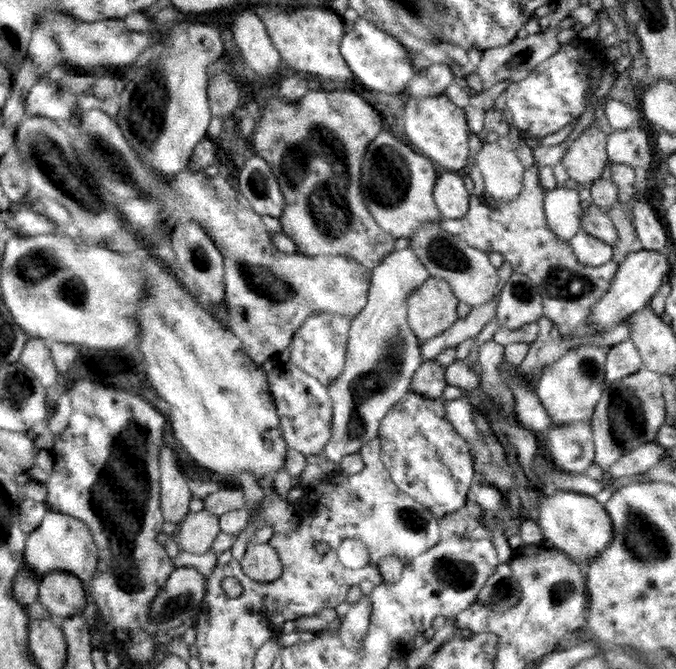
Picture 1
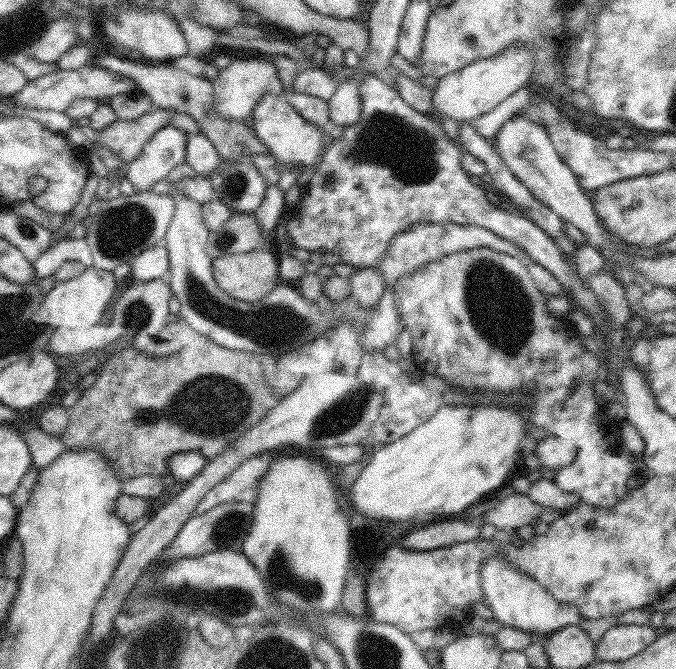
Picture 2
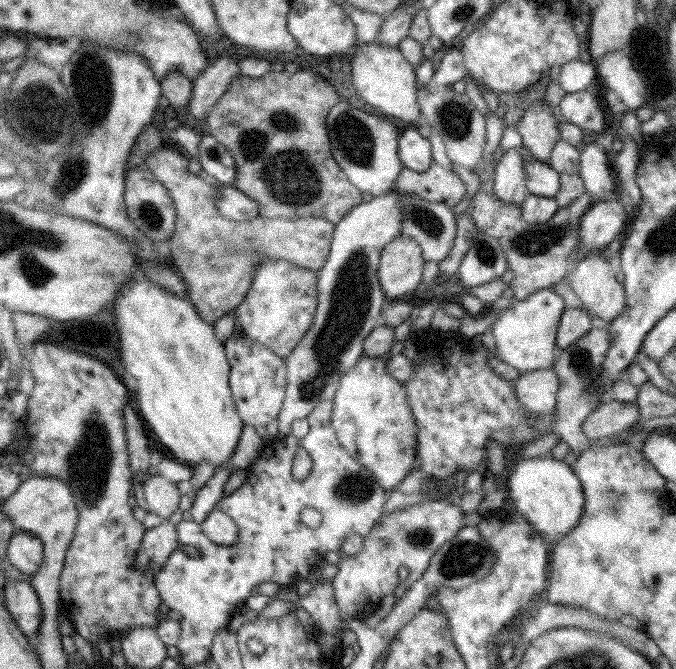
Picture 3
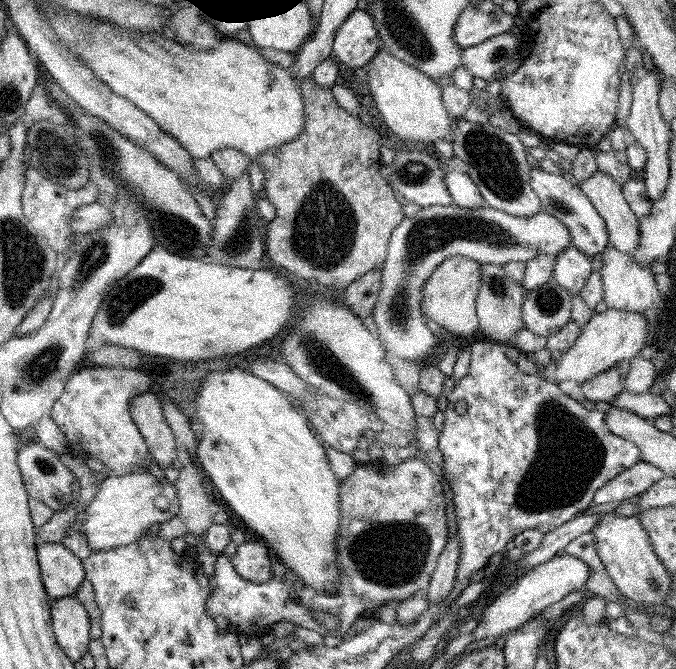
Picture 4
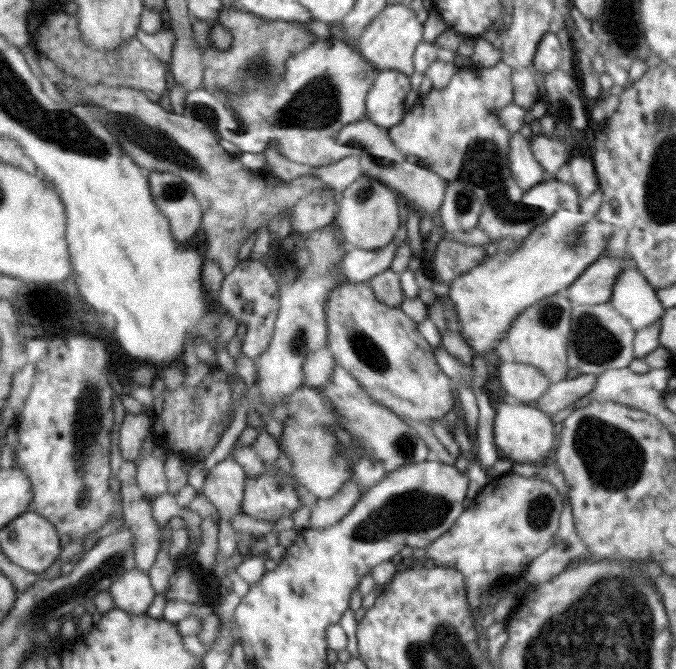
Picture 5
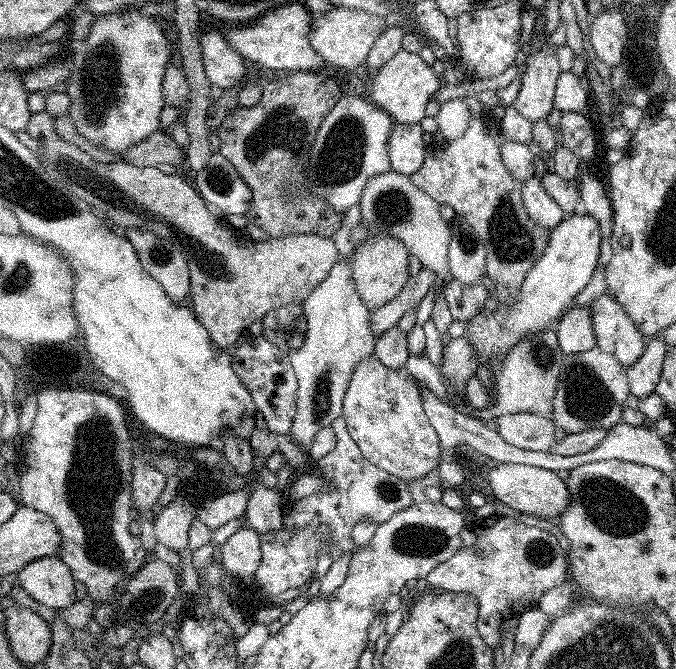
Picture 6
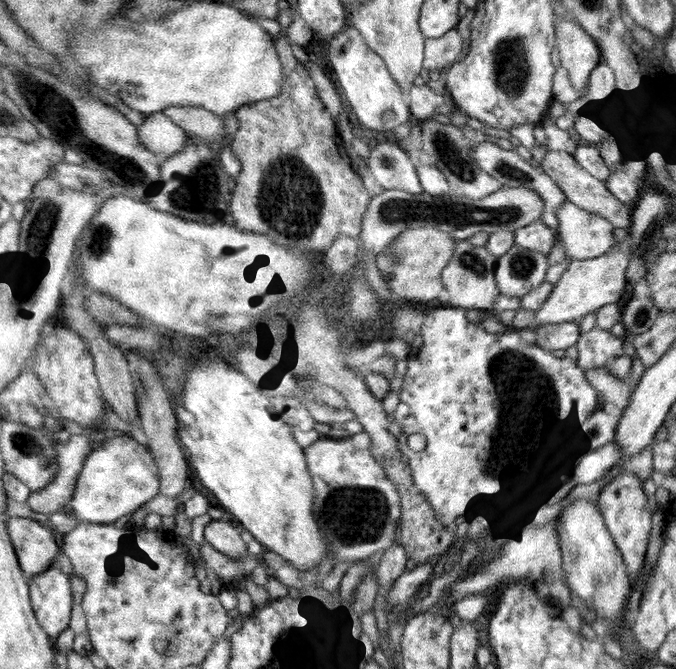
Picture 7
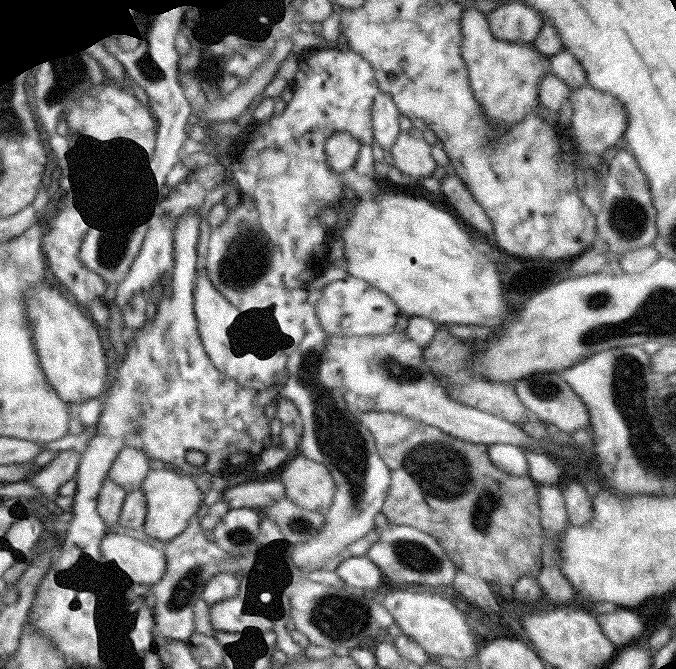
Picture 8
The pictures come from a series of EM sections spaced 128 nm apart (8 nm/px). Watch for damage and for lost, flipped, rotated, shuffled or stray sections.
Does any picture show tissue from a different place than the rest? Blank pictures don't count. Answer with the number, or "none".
none

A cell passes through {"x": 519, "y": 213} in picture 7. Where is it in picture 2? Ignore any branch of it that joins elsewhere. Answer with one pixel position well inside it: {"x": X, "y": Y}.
{"x": 285, "y": 319}

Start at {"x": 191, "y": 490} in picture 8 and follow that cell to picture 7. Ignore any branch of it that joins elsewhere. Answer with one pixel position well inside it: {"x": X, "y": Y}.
{"x": 589, "y": 284}

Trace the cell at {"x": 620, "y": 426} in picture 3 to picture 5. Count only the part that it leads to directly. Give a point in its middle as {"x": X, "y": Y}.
{"x": 557, "y": 397}

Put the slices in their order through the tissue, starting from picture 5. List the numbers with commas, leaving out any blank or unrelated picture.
5, 6, 1, 3, 8, 2, 4, 7

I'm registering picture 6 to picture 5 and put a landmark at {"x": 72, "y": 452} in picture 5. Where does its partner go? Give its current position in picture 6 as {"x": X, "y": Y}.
{"x": 76, "y": 499}

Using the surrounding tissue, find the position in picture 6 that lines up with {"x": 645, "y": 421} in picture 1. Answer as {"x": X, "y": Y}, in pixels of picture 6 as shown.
{"x": 603, "y": 401}

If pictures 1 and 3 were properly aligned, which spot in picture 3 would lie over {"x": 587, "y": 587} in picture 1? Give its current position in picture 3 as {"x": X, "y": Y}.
{"x": 550, "y": 552}

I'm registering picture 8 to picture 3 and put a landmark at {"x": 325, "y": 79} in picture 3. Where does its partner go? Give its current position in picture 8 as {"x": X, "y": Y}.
{"x": 484, "y": 612}

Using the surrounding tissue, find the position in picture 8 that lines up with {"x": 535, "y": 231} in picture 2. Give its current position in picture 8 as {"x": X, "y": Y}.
{"x": 172, "y": 226}

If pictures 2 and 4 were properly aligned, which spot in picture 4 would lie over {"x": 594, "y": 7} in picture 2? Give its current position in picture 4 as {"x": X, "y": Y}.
{"x": 671, "y": 647}

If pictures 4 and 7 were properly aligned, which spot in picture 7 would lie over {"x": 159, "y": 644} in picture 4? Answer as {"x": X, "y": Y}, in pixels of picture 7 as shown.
{"x": 138, "y": 616}

